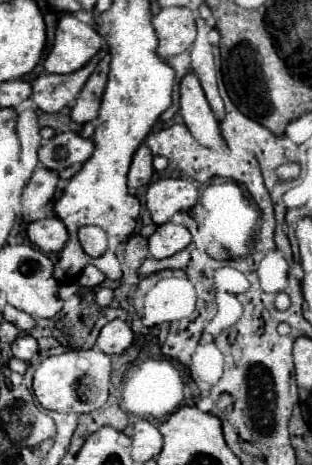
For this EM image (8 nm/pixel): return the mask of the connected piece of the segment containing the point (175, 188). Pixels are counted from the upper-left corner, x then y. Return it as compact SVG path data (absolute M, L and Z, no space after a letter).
M161 178L147 188L145 205L155 225L167 222L175 212L189 210L199 198L191 178Z

